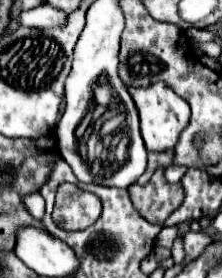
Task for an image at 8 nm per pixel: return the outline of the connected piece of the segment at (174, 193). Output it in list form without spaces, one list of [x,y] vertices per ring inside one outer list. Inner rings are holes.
[[[164,169],[156,171],[156,175],[152,175],[152,179],[144,187],[132,185],[132,203],[136,211],[140,211],[144,219],[156,225],[164,225],[168,215],[174,209],[178,209],[182,199],[184,199],[182,185],[166,183]]]

